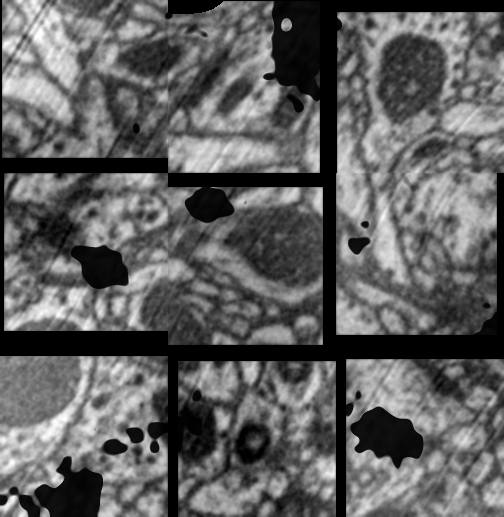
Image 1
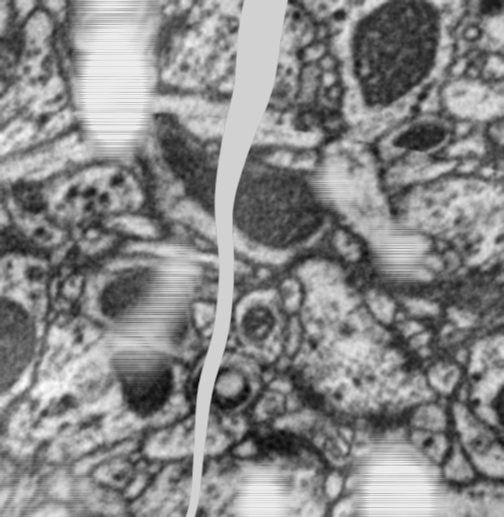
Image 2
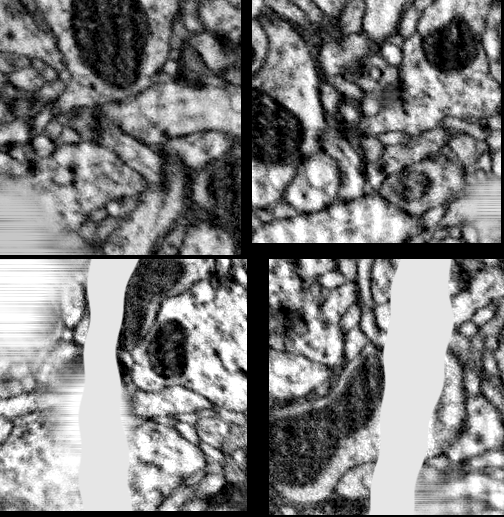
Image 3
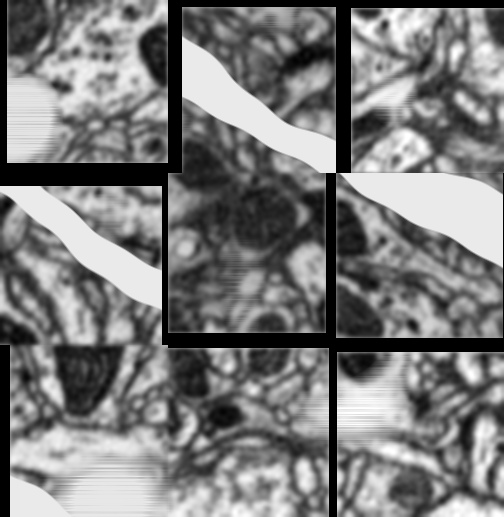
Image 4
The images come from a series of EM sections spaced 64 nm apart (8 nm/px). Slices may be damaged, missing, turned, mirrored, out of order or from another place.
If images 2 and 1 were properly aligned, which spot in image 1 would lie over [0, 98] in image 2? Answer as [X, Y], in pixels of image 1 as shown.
[56, 132]

